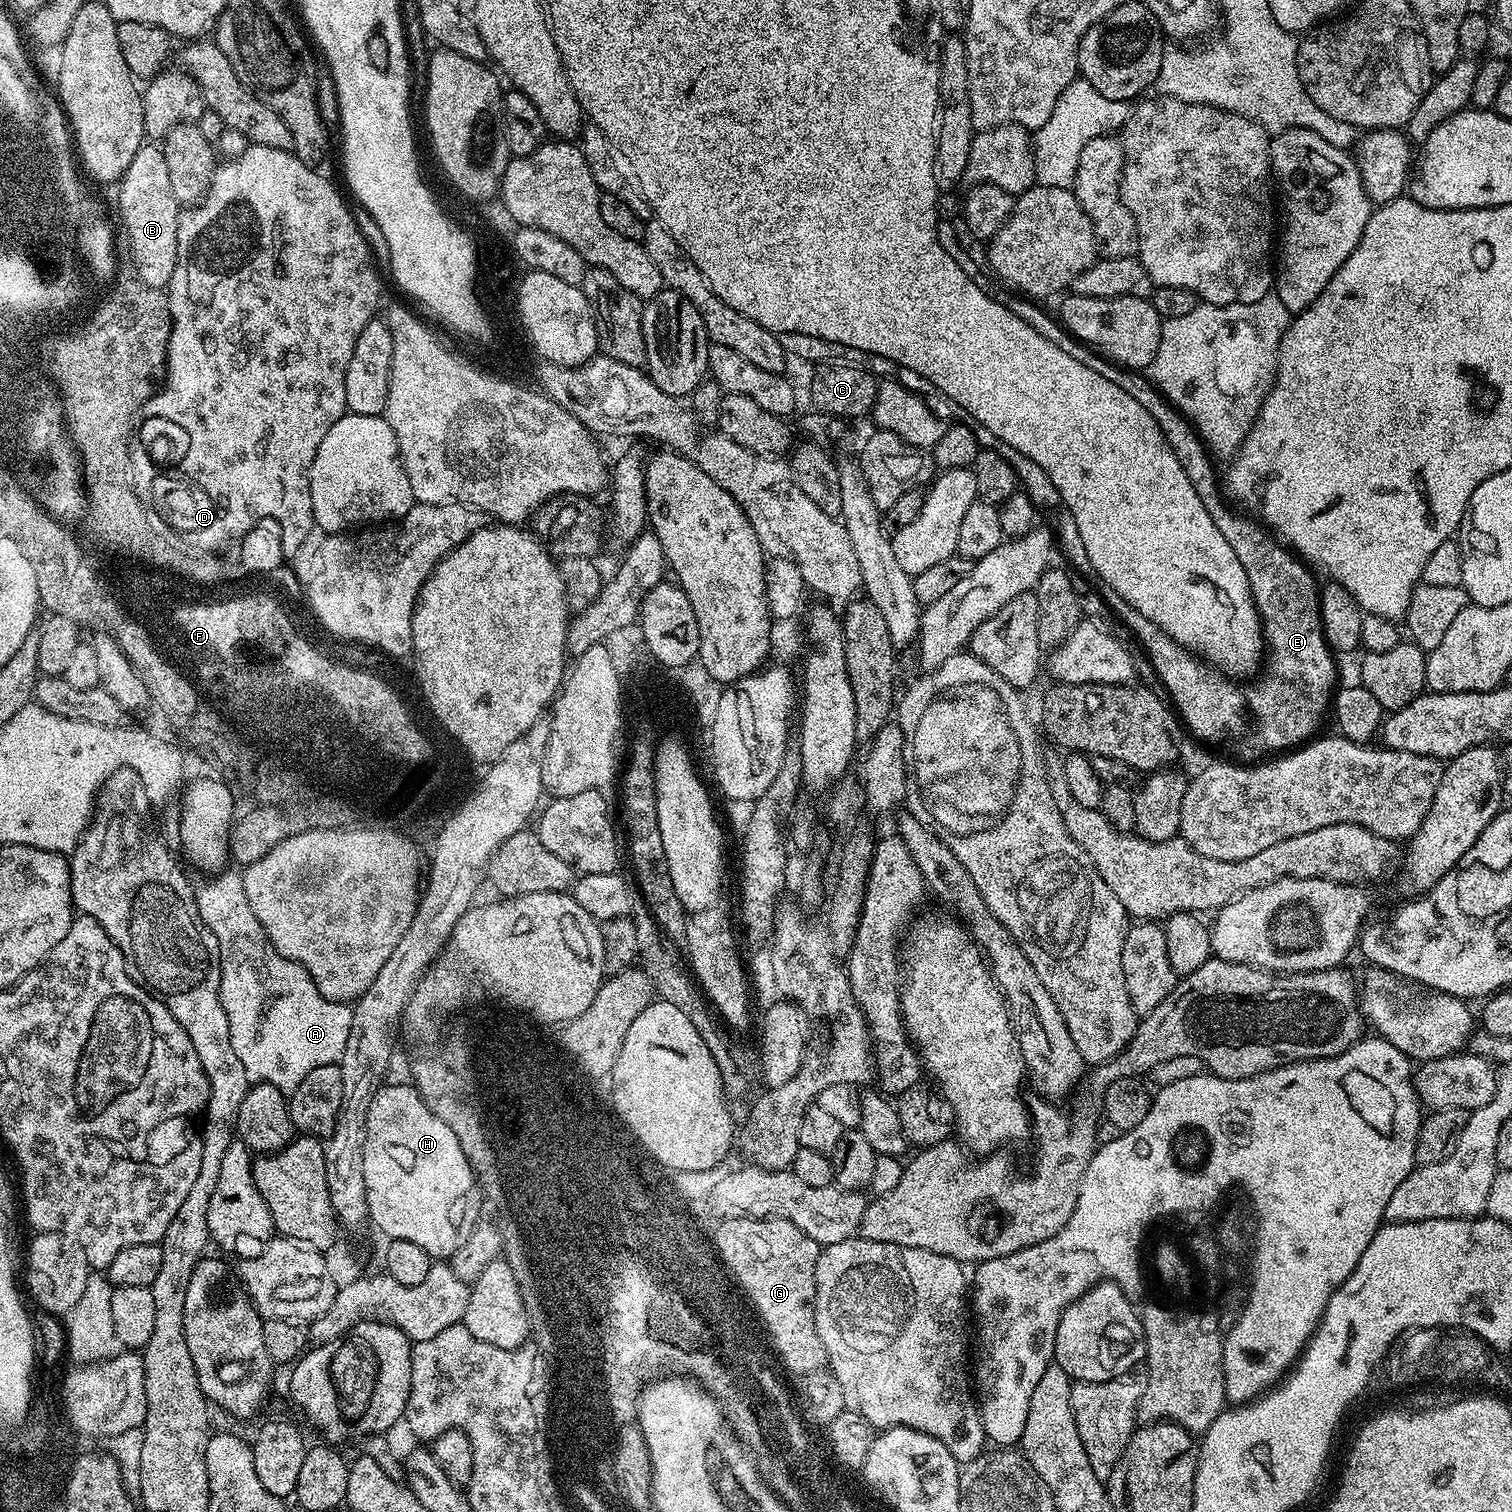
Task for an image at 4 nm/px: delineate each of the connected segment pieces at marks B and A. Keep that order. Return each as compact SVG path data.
M156 142L141 144L130 166L126 166L116 190L116 208L120 211L120 224L124 227L124 236L128 239L128 252L132 255L133 266L136 267L135 279L151 288L167 289L178 258L178 222L182 206L174 198L174 190L170 187L170 173L166 167L163 147Z
M225 870L205 880L208 881L196 888L196 901L202 922L218 938L220 1001L222 1010L226 1010L226 1022L230 1022L230 1046L234 1046L234 1054L246 1066L249 1081L273 1084L281 1092L291 1093L310 1070L339 1061L342 1050L346 1050L346 1038L350 1036L348 1012L337 1007L340 1001L320 993L301 964L274 950L266 930L262 930L258 918L254 918L254 910L250 910L244 877L239 871Z

